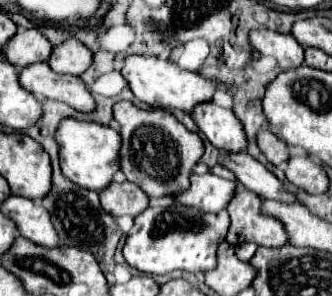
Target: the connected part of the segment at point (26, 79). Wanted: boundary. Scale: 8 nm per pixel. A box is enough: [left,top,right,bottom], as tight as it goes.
[20,62,94,112]

